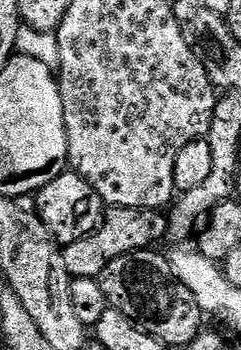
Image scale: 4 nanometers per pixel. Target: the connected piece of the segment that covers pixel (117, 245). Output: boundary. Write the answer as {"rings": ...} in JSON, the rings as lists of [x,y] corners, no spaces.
{"rings":[[[110,206],[104,211],[103,224],[83,236],[83,240],[75,240],[75,244],[63,247],[61,255],[70,279],[100,279],[103,268],[111,264],[111,260],[119,260],[119,256],[134,254],[136,250],[147,250],[156,247],[160,238],[169,233],[169,219],[160,210],[136,210],[122,206]]]}

